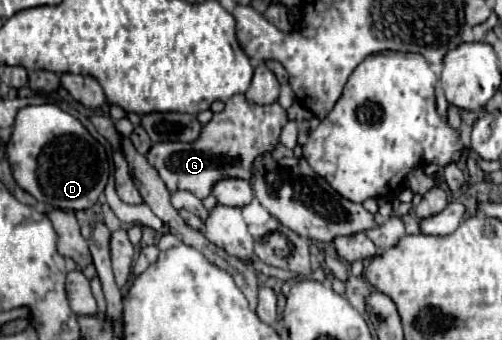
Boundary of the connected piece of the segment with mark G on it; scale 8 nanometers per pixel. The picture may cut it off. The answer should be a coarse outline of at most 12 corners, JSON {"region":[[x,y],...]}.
{"region":[[236,94],[196,144],[158,142],[146,158],[170,192],[206,198],[248,180],[278,144],[286,110]]}

